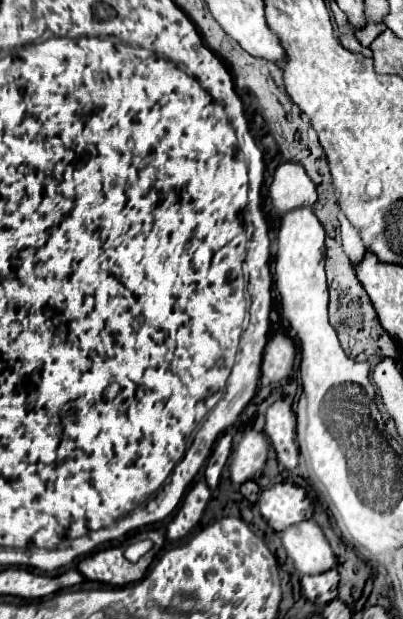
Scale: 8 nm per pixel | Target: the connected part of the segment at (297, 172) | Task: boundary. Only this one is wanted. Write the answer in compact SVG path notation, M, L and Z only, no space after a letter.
M285 163L277 167L273 183L269 187L269 195L273 199L273 209L279 217L299 207L311 207L317 201L313 181L297 163Z

